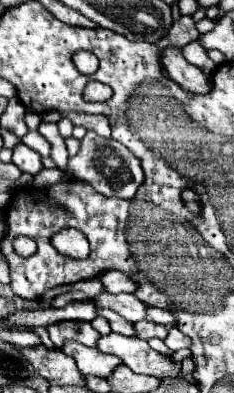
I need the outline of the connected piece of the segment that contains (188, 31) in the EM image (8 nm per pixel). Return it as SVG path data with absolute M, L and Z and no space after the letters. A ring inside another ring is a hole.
M179 17L179 21L175 21L167 33L165 39L159 39L159 43L155 43L159 47L159 51L163 53L163 49L167 45L177 45L179 49L183 49L185 43L191 43L199 37L199 31L195 29L195 23L191 17Z

